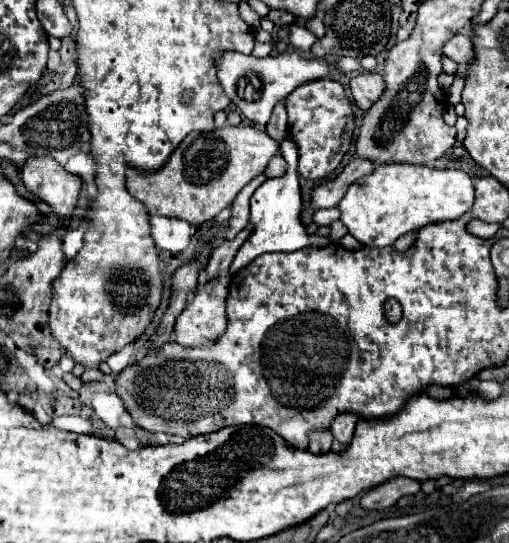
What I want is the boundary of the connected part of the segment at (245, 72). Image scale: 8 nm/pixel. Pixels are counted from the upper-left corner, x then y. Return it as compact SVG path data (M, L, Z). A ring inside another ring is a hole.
M226 50L226 52L216 54L216 70L218 70L218 80L226 96L232 100L232 104L236 104L238 110L248 120L260 126L266 126L272 116L272 108L276 106L278 100L286 98L300 84L316 80L316 78L326 78L330 74L330 60L328 58L304 58L294 52L256 58L252 54Z

